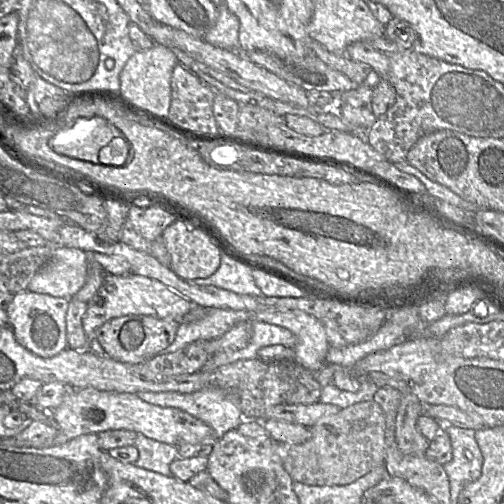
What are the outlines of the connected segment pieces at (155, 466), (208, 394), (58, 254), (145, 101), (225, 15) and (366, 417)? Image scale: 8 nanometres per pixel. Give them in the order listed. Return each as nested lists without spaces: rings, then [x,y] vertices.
[[[137,433],[134,446],[139,457],[134,463],[140,468],[171,476],[170,464],[178,456],[178,447]]]
[[[208,385],[192,393],[139,392],[137,395],[147,403],[161,407],[178,408],[202,420],[213,429],[216,439],[221,438],[230,430],[237,429],[244,420],[238,405],[237,394],[233,391],[226,391],[216,385]]]
[[[55,246],[50,259],[31,278],[27,290],[72,299],[85,284],[88,264],[83,250]]]
[[[163,45],[136,51],[120,73],[120,93],[133,104],[158,115],[168,115],[171,103],[171,73],[177,59],[174,52]]]
[[[225,5],[218,7],[214,26],[204,36],[204,40],[219,48],[241,51],[238,47],[239,20]]]
[[[374,400],[355,403],[320,419],[310,427],[311,436],[301,444],[280,444],[278,454],[291,479],[311,486],[348,485],[385,462],[385,416]]]

